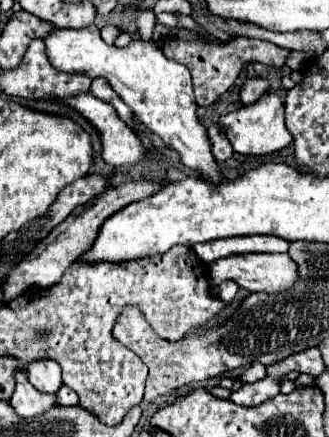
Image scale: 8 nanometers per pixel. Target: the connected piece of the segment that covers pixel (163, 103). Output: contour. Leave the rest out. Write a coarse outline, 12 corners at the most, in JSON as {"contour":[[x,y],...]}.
{"contour":[[96,24],[54,28],[54,68],[106,78],[182,162],[222,172],[190,72],[154,42],[108,46]]}

